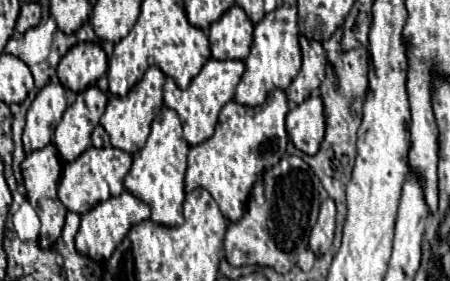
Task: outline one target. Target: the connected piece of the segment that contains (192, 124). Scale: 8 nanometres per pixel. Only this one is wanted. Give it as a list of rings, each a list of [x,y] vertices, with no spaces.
[[[210,59],[202,71],[192,79],[192,83],[188,85],[188,89],[178,89],[172,77],[166,77],[164,83],[164,105],[174,109],[180,115],[180,121],[184,125],[184,139],[188,141],[188,145],[198,145],[202,141],[206,141],[208,137],[212,137],[216,121],[218,121],[218,113],[220,109],[234,99],[234,91],[236,85],[240,81],[244,73],[244,63],[238,59]]]

